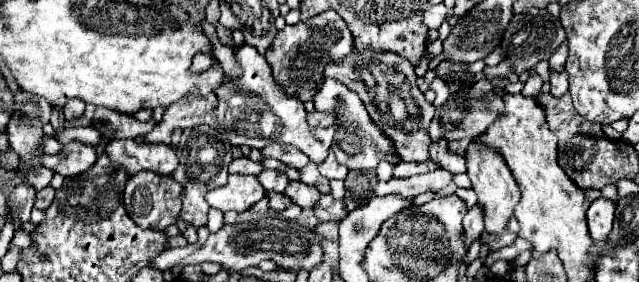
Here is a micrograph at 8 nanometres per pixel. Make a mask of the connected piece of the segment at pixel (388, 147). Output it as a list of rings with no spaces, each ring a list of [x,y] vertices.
[[[327,78],[319,90],[319,94],[315,94],[313,104],[317,110],[321,112],[331,112],[335,114],[337,120],[337,134],[333,138],[331,150],[335,152],[337,160],[341,164],[345,164],[347,168],[357,168],[357,170],[375,170],[379,166],[381,160],[391,160],[397,158],[397,150],[393,150],[393,142],[389,138],[385,138],[385,132],[369,118],[363,102],[357,98],[357,94],[349,92],[341,82]]]

